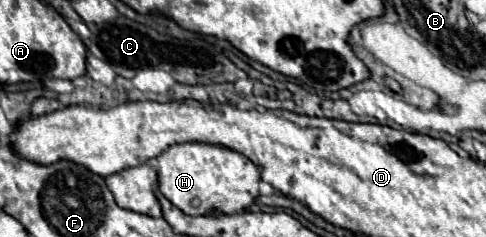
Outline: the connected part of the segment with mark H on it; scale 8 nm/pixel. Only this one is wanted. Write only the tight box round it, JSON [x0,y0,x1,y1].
[158,143,260,215]

